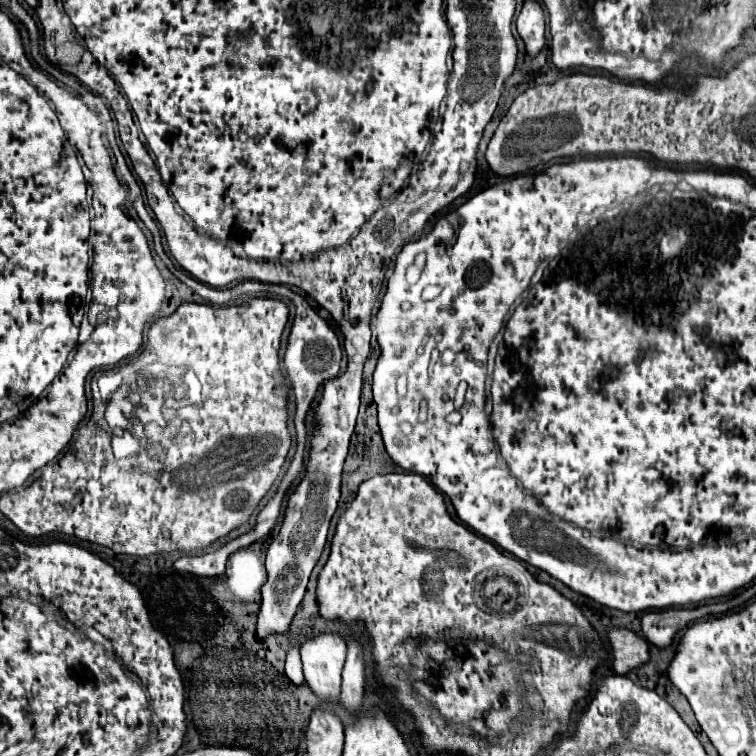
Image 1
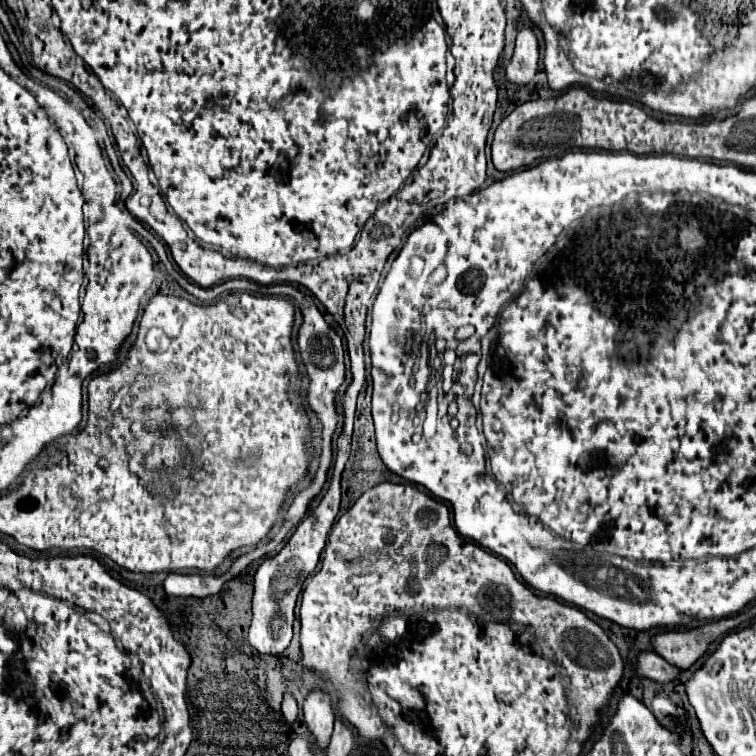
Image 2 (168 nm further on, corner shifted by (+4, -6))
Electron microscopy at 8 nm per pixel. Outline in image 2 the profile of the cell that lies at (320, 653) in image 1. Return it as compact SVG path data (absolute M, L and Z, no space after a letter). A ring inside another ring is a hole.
M310 692L304 706L304 724L312 736L314 750L322 752L328 746L328 740L332 736L332 726L334 726L334 710L330 696L324 692Z

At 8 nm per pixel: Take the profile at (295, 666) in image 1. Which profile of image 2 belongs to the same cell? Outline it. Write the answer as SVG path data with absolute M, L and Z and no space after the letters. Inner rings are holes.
M286 694L284 702L282 702L282 718L288 726L292 726L298 718L298 706L296 706L296 700L290 694Z

